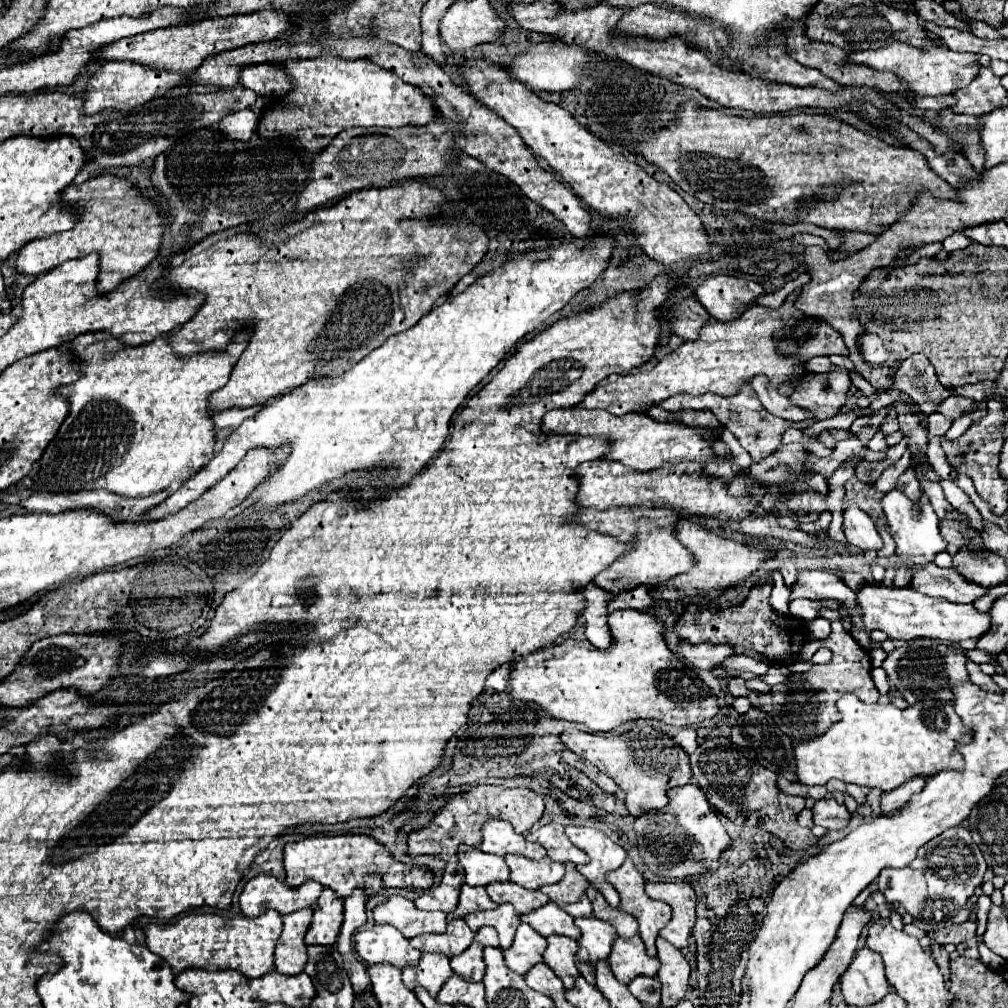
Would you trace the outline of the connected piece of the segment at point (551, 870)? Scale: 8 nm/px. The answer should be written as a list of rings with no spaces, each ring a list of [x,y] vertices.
[[[507,855],[505,861],[511,869],[511,881],[525,889],[539,889],[543,885],[559,883],[565,875],[565,865],[547,857],[541,861],[531,861],[521,855]]]

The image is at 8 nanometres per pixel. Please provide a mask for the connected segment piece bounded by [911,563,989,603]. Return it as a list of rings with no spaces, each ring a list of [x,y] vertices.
[[[933,563],[923,569],[915,569],[911,587],[925,595],[947,599],[951,603],[973,603],[989,593],[989,589],[967,581],[961,573],[953,569],[941,569]]]

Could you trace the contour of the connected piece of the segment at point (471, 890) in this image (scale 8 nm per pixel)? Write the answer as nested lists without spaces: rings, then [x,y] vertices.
[[[463,885],[461,887],[461,895],[459,895],[459,907],[457,911],[453,911],[451,915],[447,915],[447,921],[455,921],[455,919],[463,919],[465,915],[473,913],[473,911],[483,911],[483,909],[495,909],[497,903],[493,903],[485,891],[485,887],[471,887],[471,885]]]

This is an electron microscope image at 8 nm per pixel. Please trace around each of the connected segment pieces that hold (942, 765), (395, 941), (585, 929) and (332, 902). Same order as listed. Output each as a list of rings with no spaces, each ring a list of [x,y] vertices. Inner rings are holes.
[[[843,695],[843,699],[839,699],[837,707],[839,707],[843,719],[841,719],[839,723],[835,723],[835,727],[831,727],[831,729],[829,729],[825,735],[821,735],[819,739],[811,739],[811,741],[799,743],[799,745],[795,747],[797,777],[799,777],[801,783],[805,783],[805,785],[825,785],[831,777],[835,777],[835,779],[841,779],[841,781],[845,781],[845,783],[865,785],[865,787],[881,789],[881,791],[887,793],[887,791],[893,791],[893,789],[901,787],[903,783],[907,783],[907,781],[913,779],[913,777],[925,777],[925,779],[927,779],[927,777],[937,775],[937,773],[943,771],[943,769],[957,769],[957,771],[961,771],[961,755],[957,753],[957,745],[963,741],[961,731],[967,731],[967,729],[963,729],[963,723],[961,723],[961,719],[959,719],[959,715],[955,713],[955,709],[953,709],[951,703],[943,703],[943,701],[937,701],[937,699],[929,699],[927,703],[917,703],[917,705],[911,705],[911,707],[907,707],[907,709],[901,711],[901,709],[897,709],[895,705],[879,705],[879,703],[867,705],[867,703],[863,703],[861,699],[857,699],[857,695]]]
[[[375,925],[369,931],[359,931],[355,935],[357,955],[365,965],[389,963],[393,967],[415,967],[421,959],[421,951],[415,951],[409,939],[403,939],[395,927]]]
[[[595,917],[575,919],[575,925],[581,931],[579,953],[577,953],[577,969],[587,979],[587,983],[595,985],[595,965],[599,961],[607,961],[611,953],[611,945],[615,943],[615,927],[603,923]]]
[[[323,889],[313,909],[313,923],[305,935],[307,945],[335,945],[343,923],[343,901],[331,889]]]

